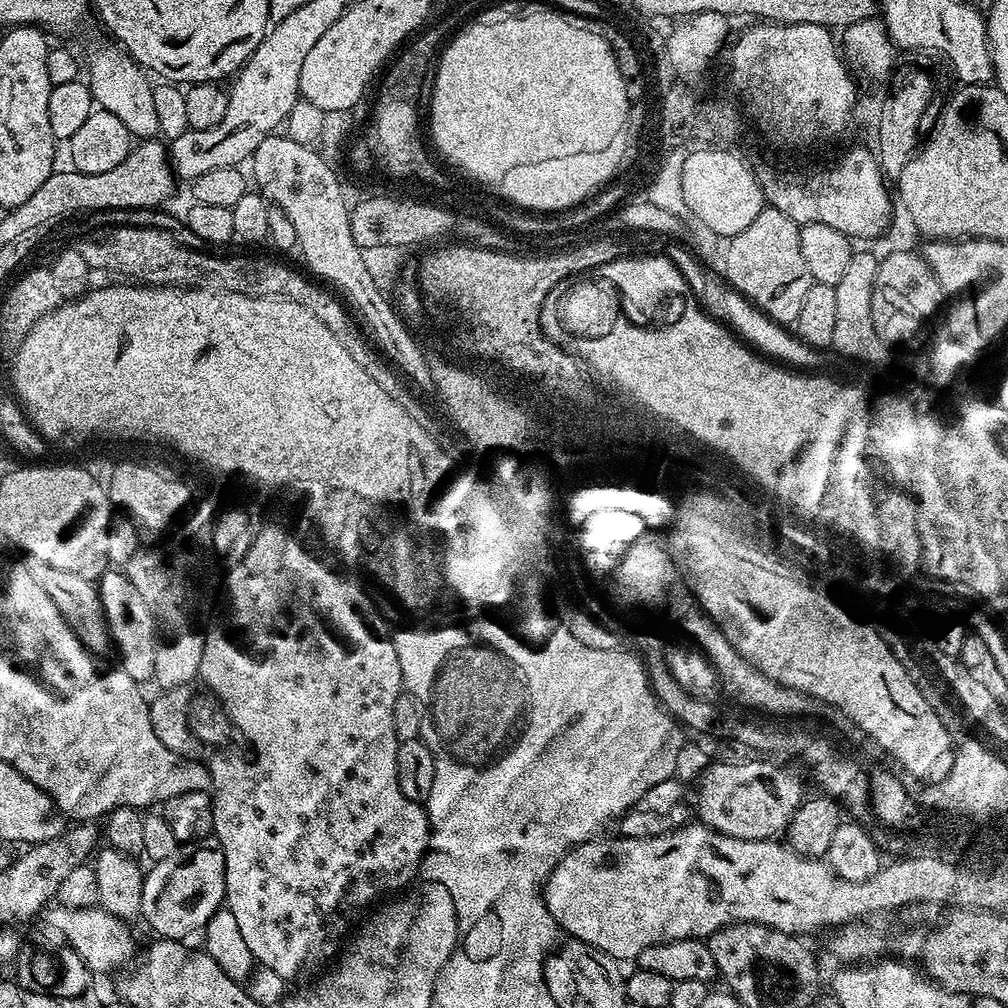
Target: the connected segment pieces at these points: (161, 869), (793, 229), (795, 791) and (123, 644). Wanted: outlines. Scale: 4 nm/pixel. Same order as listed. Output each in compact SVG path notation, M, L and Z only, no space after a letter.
M205 838L184 842L170 858L155 861L144 874L140 916L156 931L157 937L183 941L191 932L199 933L225 903L226 866L220 845Z
M766 206L758 218L754 218L754 222L742 230L742 234L727 241L728 249L724 252L723 279L770 319L783 326L795 325L806 290L810 290L814 283L802 259L799 237L800 225L786 218L782 210Z
M749 758L741 765L709 763L709 768L700 776L700 785L694 788L694 812L699 823L716 832L739 840L771 840L779 837L787 829L806 799L804 784L796 772L783 764L773 764L765 758Z
M109 570L101 574L98 587L100 597L102 598L102 606L106 610L106 622L110 626L110 634L112 635L112 643L114 645L115 655L120 655L118 667L126 674L130 674L130 678L134 678L136 683L144 686L147 680L151 681L156 674L156 649L158 641L156 641L156 632L158 633L158 621L154 613L150 610L150 606L146 606L140 591L134 587L134 582L130 582L127 571Z

